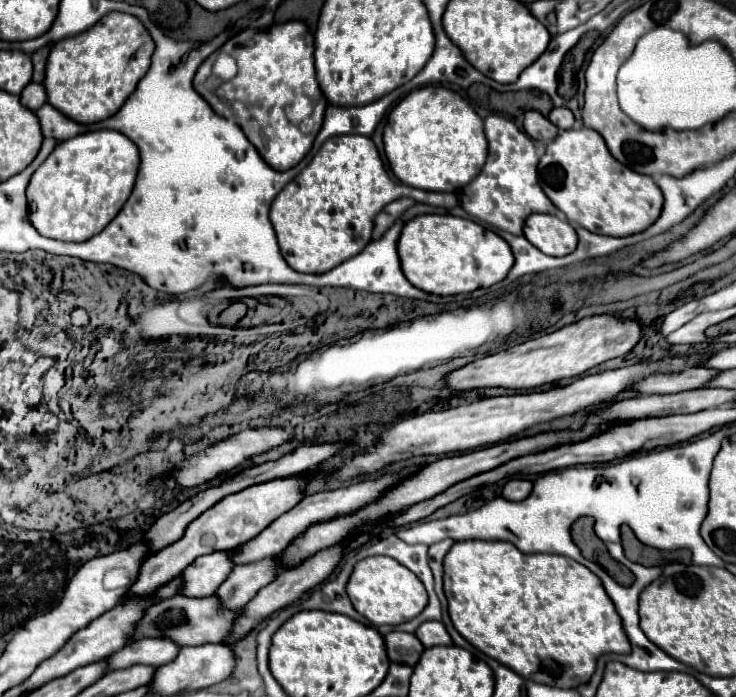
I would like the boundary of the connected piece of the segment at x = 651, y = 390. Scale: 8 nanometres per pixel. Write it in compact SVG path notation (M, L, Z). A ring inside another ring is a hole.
M691 368L691 372L659 374L641 380L635 386L635 390L639 390L641 394L673 394L673 392L697 390L705 386L705 380L709 384L709 378L715 378L715 374L719 374L719 370L713 368Z

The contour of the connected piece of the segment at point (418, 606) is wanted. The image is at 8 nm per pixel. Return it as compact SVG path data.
M371 556L357 562L347 584L347 594L351 596L355 610L373 626L403 624L421 614L427 606L427 592L423 588L423 582L409 568L387 556Z

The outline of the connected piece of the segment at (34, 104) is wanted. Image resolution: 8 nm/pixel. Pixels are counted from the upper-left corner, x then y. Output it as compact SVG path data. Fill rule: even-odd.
M27 84L27 88L21 92L21 100L23 100L23 106L31 108L33 112L39 110L45 102L47 102L47 92L43 88L43 84Z

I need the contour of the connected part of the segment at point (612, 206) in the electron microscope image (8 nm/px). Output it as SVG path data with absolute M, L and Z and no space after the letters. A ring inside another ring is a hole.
M591 128L563 130L539 160L539 184L553 206L589 232L631 236L649 228L663 208L663 196L651 176L631 172L609 154L605 140Z

